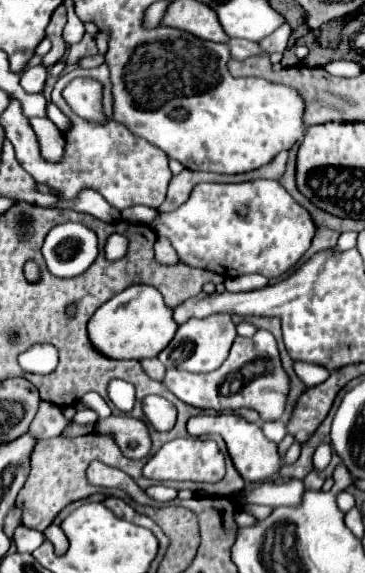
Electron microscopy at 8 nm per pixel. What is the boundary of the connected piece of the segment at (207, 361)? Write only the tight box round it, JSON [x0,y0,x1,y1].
[157,312,235,374]

